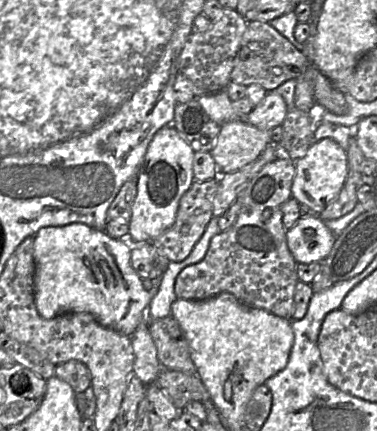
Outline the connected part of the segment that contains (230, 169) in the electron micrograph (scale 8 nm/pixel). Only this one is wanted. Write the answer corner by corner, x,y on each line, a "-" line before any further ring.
233,120
222,124
210,153
220,174
233,173
257,160
270,142
271,131

